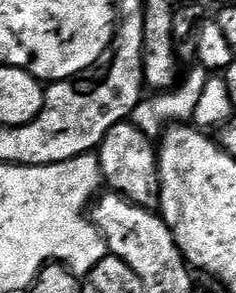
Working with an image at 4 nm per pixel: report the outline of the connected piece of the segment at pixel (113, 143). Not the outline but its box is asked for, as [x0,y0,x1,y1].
[96,123,161,210]

